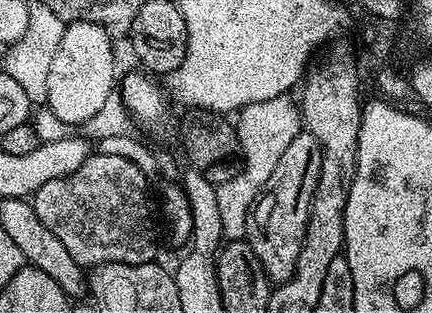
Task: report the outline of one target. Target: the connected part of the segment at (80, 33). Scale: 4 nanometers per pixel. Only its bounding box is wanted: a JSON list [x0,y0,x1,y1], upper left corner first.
[45,20,116,124]

